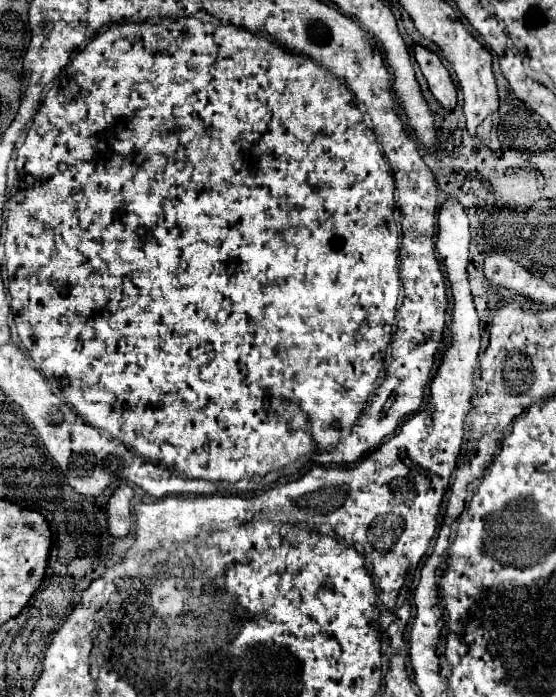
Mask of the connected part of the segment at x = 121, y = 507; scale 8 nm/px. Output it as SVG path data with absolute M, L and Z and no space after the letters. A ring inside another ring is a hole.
M119 485L105 505L107 531L113 537L127 537L133 525L133 489L129 485Z

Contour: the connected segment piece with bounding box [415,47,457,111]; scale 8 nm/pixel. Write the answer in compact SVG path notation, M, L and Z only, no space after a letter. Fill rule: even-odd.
M415 47L415 59L427 79L427 85L431 89L431 93L435 95L435 99L447 109L453 111L457 105L457 91L455 85L449 77L449 71L445 69L445 65L441 63L441 59L425 49L425 47Z

